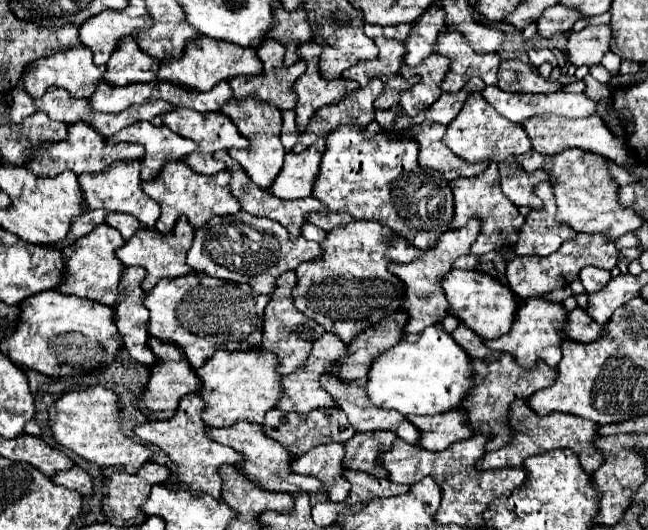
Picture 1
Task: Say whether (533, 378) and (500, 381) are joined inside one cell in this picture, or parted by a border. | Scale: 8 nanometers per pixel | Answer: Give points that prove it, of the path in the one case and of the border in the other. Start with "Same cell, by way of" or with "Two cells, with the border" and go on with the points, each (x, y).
Same cell, by way of (524, 374)

